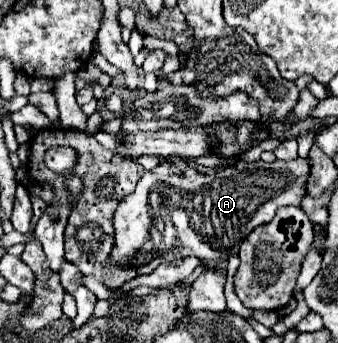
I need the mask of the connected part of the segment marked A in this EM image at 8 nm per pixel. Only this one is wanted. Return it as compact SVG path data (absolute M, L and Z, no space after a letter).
M308 158L290 162L244 162L214 172L210 176L198 174L192 164L176 162L162 164L146 172L136 190L126 196L112 218L114 246L110 260L104 264L106 274L102 284L108 290L118 290L130 276L110 276L112 268L132 268L136 276L150 274L158 264L172 262L186 256L196 256L202 262L220 262L234 256L242 240L258 226L268 224L278 208L300 206L306 194L310 174Z

